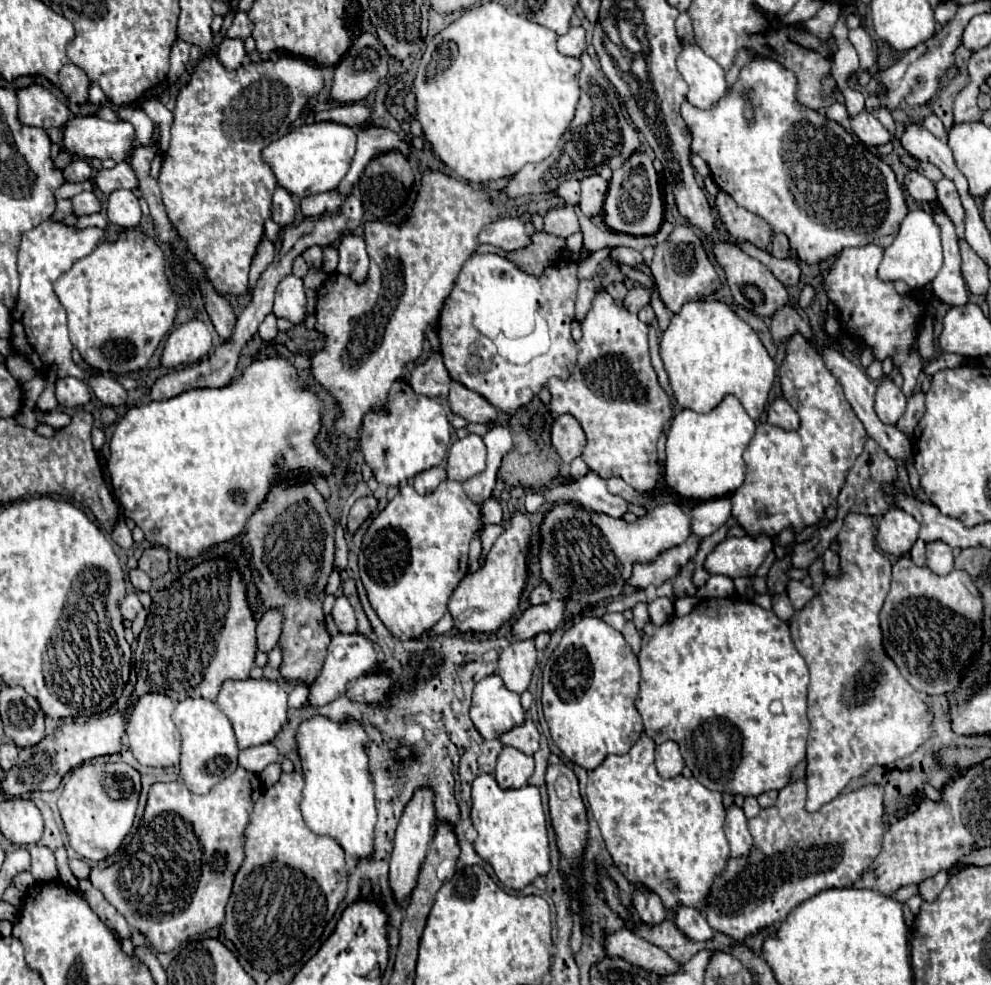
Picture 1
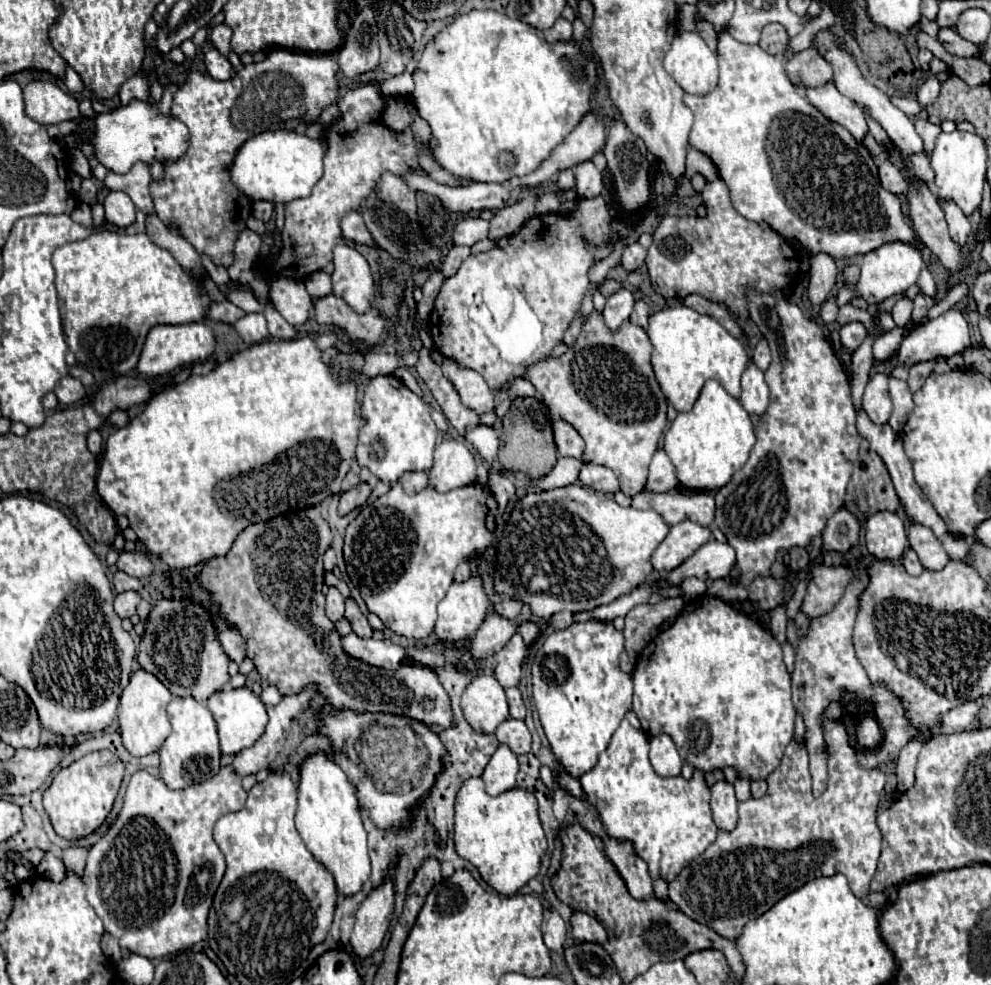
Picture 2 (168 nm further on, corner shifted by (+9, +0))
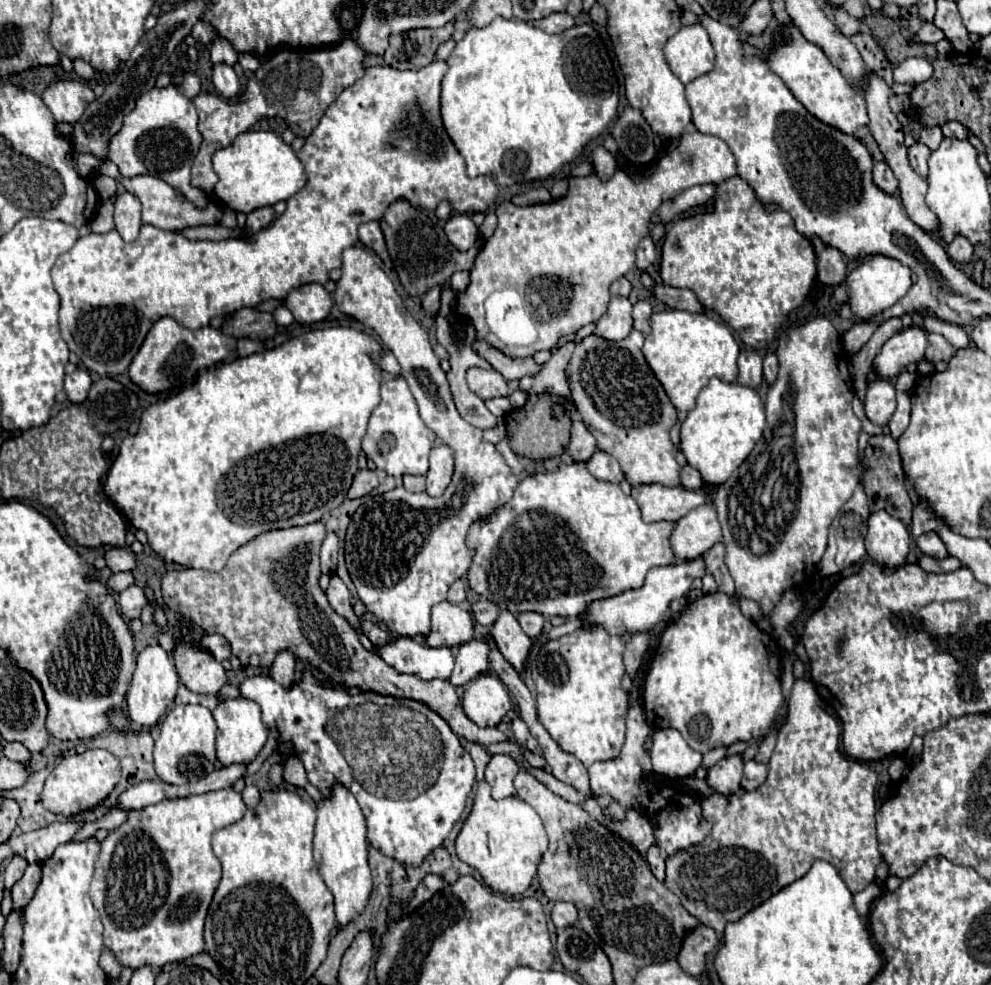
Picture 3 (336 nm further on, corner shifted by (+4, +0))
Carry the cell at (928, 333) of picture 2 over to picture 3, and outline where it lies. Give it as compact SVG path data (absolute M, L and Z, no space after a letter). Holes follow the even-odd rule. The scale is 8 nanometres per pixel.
M909 327L895 333L875 357L875 369L881 377L897 377L909 363L919 363L925 357L927 331Z

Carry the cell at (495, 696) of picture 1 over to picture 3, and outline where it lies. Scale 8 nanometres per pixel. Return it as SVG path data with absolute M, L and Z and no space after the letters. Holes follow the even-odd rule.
M479 675L465 685L463 711L479 727L497 727L511 709L507 687L495 675Z

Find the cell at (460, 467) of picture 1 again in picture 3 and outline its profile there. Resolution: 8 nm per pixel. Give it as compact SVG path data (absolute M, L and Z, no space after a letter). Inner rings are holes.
M439 445L431 451L429 457L429 473L427 473L427 493L431 497L443 495L447 485L451 483L455 471L455 457L453 449L447 445Z

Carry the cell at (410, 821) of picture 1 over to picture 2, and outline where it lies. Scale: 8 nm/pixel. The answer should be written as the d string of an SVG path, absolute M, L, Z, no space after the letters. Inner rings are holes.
M390 881L376 887L356 911L356 923L350 935L350 949L356 959L370 957L384 939L394 911L394 887Z

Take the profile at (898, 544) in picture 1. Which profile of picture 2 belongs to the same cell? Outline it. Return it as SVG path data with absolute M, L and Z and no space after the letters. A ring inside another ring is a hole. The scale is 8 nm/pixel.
M878 511L866 521L866 547L876 559L900 559L908 547L904 523L896 513Z

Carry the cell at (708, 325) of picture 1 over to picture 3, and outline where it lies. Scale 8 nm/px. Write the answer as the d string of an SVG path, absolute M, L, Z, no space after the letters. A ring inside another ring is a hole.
M670 308L651 315L651 333L645 337L643 345L643 355L649 367L655 371L655 377L661 381L681 415L695 407L699 391L711 377L719 377L723 383L735 383L739 351L739 343L725 323L715 321L709 315Z

